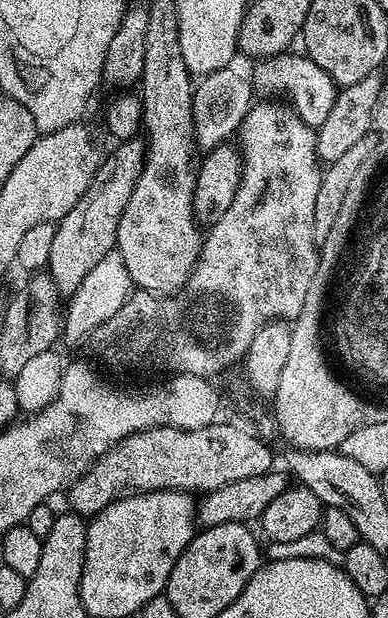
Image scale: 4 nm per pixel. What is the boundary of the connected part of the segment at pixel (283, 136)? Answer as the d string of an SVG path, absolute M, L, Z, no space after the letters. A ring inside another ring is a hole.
M257 102L252 105L248 114L243 118L240 128L235 133L235 144L241 157L241 180L231 206L224 211L223 216L215 221L208 229L207 235L201 242L201 253L193 267L193 273L187 278L187 282L181 287L180 292L174 292L171 296L159 296L151 292L134 291L123 306L115 313L115 318L107 318L103 326L99 326L93 332L91 345L93 352L101 360L106 360L113 368L158 368L161 374L180 374L183 376L216 377L216 372L229 368L233 363L240 361L245 355L247 346L251 346L251 338L264 324L271 320L284 320L292 322L303 305L306 297L307 286L310 285L311 274L316 268L317 248L313 234L313 214L315 208L315 194L319 192L322 165L317 159L317 139L314 129L308 126L296 116L290 107L281 102Z

